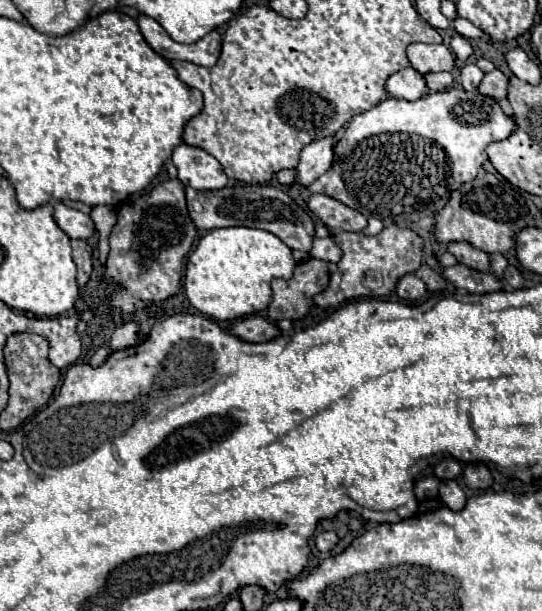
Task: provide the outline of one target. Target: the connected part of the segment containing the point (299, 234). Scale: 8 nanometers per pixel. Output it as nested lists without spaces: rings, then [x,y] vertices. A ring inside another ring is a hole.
[[[237,185],[237,187],[223,187],[217,191],[197,191],[187,187],[187,207],[193,223],[201,231],[211,231],[219,227],[257,227],[277,235],[289,249],[309,251],[313,245],[315,229],[311,215],[299,207],[285,191],[273,185]],[[197,199],[199,199],[199,213],[197,213]]]

